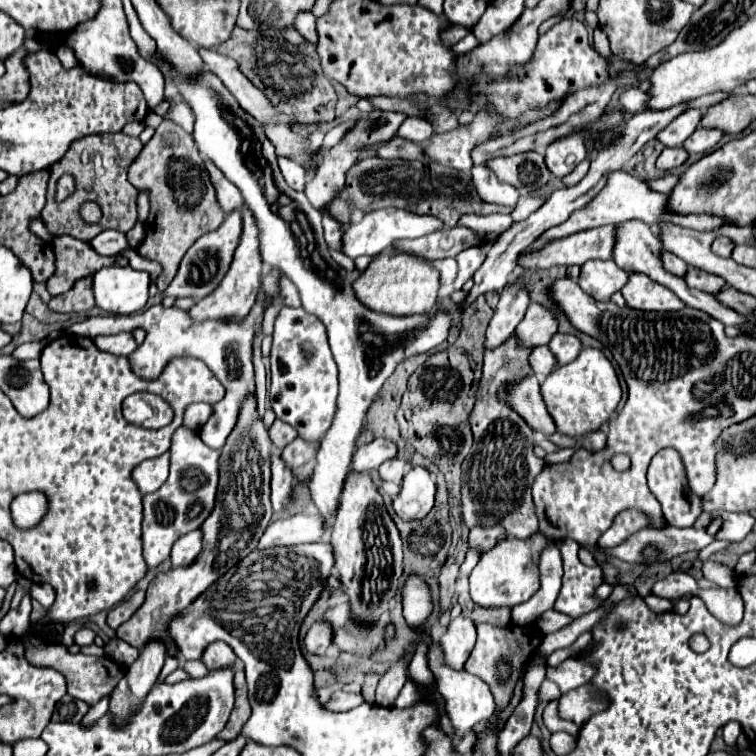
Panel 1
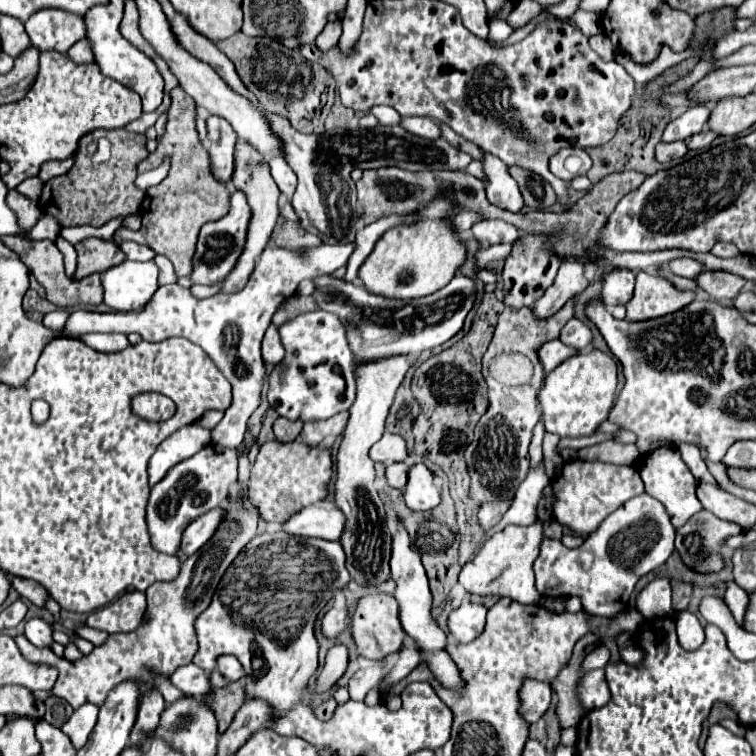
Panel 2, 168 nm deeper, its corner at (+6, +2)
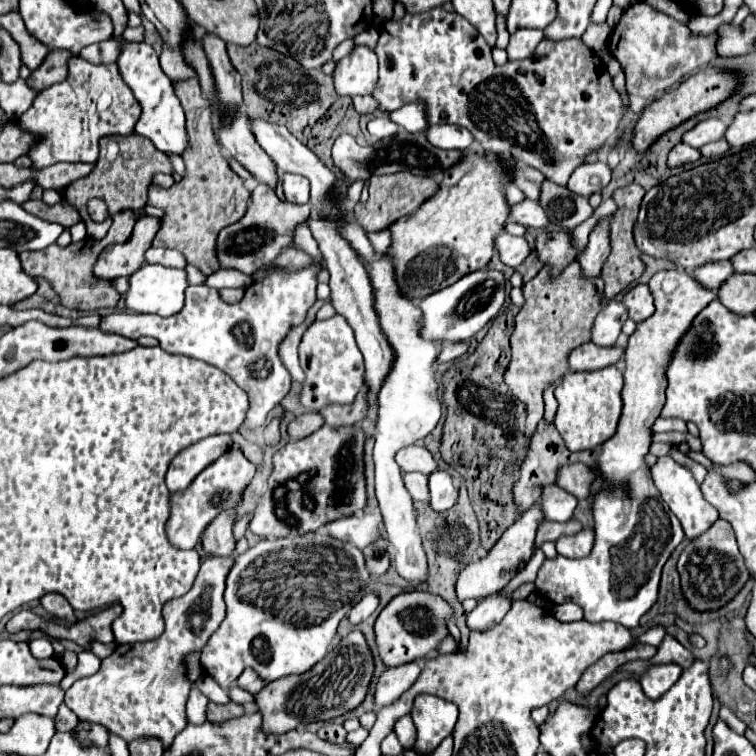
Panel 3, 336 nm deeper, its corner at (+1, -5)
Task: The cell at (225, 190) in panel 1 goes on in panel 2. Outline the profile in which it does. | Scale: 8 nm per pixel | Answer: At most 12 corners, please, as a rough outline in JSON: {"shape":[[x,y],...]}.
{"shape":[[216,115],[206,119],[210,167],[220,183],[234,173],[236,131]]}

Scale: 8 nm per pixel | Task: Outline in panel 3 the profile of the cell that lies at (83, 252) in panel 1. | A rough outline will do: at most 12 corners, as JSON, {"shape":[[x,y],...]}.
{"shape":[[143,216],[133,236],[105,248],[95,276],[131,276],[145,264],[145,252],[159,220]]}

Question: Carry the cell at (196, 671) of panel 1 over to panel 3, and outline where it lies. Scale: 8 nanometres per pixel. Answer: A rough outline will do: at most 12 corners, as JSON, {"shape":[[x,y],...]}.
{"shape":[[237,684],[229,688],[233,702],[241,706],[251,706],[255,696]]}

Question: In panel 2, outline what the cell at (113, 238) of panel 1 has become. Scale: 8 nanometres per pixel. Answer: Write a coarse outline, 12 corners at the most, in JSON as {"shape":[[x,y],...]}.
{"shape":[[120,241],[116,247],[130,261],[150,261],[152,249],[134,241]]}

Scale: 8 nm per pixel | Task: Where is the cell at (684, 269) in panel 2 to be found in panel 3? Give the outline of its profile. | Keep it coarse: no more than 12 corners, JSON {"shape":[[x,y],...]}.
{"shape":[[711,262],[697,268],[693,276],[719,290],[721,284],[735,274],[733,264]]}

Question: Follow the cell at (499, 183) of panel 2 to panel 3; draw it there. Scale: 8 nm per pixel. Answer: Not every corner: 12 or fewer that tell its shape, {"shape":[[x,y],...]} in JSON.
{"shape":[[539,202],[511,206],[509,220],[531,228],[549,226]]}

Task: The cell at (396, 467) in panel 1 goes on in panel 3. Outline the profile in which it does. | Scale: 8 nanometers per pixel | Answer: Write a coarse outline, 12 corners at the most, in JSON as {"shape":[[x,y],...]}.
{"shape":[[405,474],[405,488],[417,502],[429,502],[425,474]]}

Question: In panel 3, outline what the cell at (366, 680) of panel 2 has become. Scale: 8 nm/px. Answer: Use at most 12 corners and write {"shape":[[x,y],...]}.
{"shape":[[421,662],[387,668],[375,688],[377,708],[415,684]]}

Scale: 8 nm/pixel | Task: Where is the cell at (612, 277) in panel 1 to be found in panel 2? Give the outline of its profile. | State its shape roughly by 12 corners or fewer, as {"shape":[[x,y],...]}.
{"shape":[[612,269],[602,275],[602,301],[624,305],[634,293],[634,273]]}

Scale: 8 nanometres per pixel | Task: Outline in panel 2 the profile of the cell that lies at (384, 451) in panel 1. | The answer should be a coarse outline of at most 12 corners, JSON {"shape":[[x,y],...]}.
{"shape":[[384,433],[368,455],[380,463],[408,457],[400,435]]}

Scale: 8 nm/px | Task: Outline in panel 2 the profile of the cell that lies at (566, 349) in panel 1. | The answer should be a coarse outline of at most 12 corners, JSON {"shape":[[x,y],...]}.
{"shape":[[570,319],[560,331],[560,341],[576,351],[586,351],[590,329]]}

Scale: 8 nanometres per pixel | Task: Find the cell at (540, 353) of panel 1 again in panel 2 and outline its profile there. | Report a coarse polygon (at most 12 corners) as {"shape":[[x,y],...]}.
{"shape":[[554,339],[538,351],[544,371],[550,373],[576,351]]}

